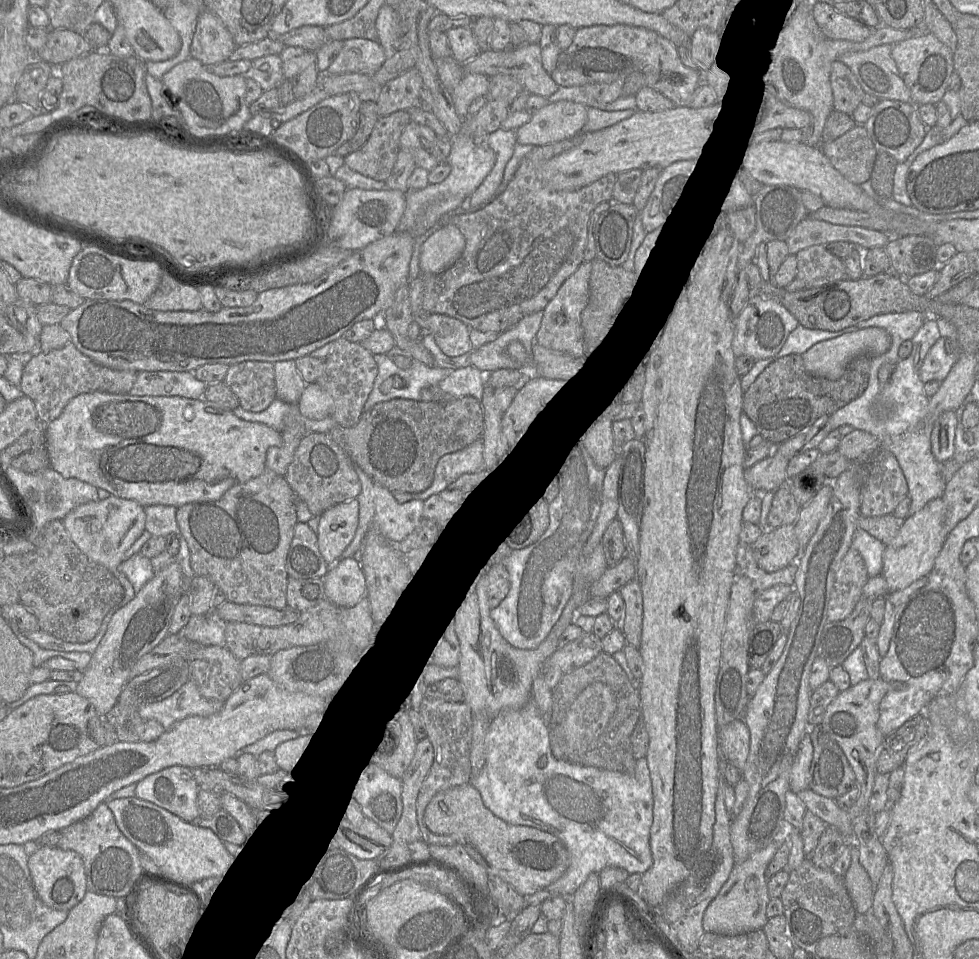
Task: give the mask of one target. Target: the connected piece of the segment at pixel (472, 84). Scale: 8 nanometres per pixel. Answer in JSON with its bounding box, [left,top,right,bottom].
[451,73,489,119]

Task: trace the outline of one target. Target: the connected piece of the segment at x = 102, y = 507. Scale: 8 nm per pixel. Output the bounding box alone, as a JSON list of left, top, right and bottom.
[62,494,146,574]

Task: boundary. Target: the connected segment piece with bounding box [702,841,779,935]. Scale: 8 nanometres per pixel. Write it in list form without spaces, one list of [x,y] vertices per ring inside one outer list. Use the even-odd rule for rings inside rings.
[[[773,841],[767,847],[751,854],[744,862],[734,865],[728,880],[704,912],[702,926],[705,932],[738,935],[765,926],[768,920],[766,908],[770,901],[765,871],[778,847],[779,844]]]

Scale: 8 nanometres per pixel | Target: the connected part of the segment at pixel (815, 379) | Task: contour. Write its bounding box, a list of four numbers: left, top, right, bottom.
[742,354,872,445]

